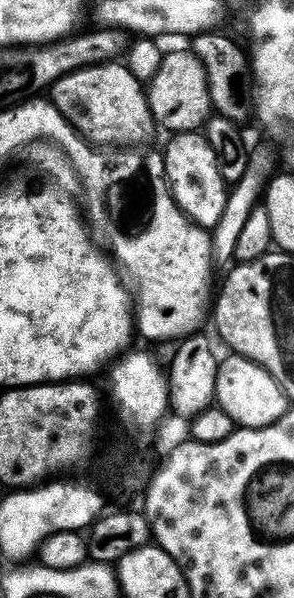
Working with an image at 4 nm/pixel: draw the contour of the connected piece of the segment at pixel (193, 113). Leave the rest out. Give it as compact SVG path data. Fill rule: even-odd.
M189 49L169 51L163 57L160 72L148 84L148 97L155 123L171 135L201 131L212 117L208 72Z

